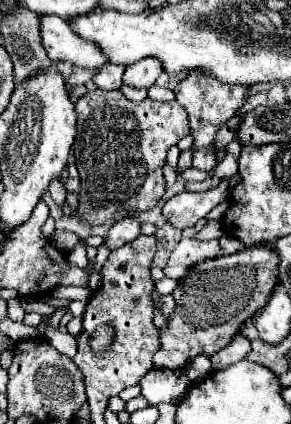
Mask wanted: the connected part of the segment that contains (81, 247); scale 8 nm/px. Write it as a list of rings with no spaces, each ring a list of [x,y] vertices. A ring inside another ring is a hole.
[[[79,240],[79,242],[75,244],[75,248],[69,252],[67,258],[69,258],[71,264],[85,268],[85,266],[87,266],[87,246],[85,246],[85,242]]]

